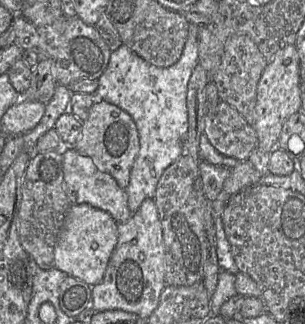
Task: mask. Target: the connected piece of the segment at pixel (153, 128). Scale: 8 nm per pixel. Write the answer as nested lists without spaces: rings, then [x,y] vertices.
[[[191,25],[184,50],[178,62],[167,68],[156,67],[122,44],[111,52],[108,66],[98,79],[96,100],[106,101],[128,113],[136,124],[139,136],[139,153],[130,172],[130,181],[126,190],[128,207],[131,213],[136,212],[147,198],[154,198],[157,184],[167,167],[184,154],[184,140],[188,133],[187,93],[192,72],[198,62],[198,28]]]

